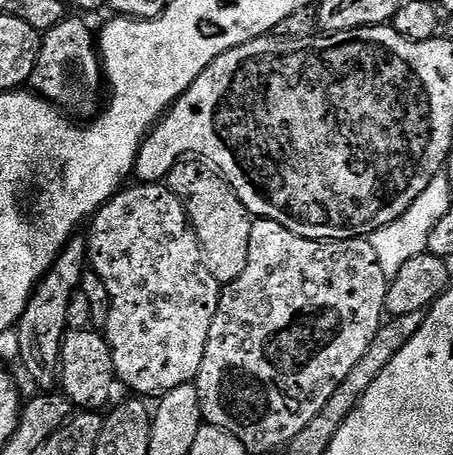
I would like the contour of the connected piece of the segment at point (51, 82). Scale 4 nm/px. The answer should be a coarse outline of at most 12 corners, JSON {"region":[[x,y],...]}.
{"region":[[72,17],[40,44],[31,90],[88,121],[101,106],[94,31]]}

